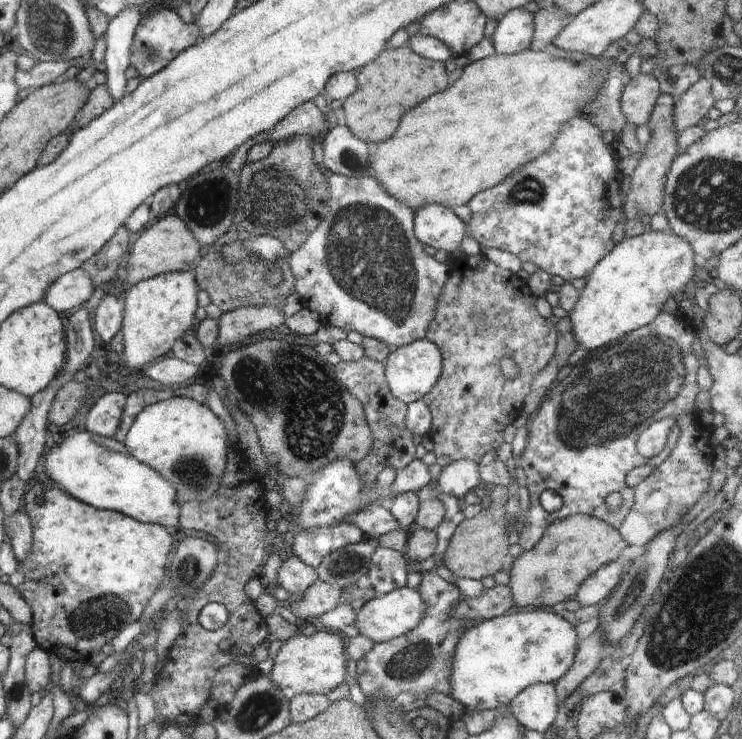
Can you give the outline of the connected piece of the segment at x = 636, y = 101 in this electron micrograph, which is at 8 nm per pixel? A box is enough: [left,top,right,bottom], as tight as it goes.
[621,74,661,126]

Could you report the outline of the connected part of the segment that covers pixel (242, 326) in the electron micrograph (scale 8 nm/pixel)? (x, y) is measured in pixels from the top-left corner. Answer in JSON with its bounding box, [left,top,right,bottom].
[218,305,285,346]

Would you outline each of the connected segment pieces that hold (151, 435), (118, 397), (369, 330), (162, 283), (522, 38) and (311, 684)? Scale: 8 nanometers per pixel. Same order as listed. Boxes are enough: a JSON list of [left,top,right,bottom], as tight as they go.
[[124,397,228,502],[85,394,127,438],[286,172,449,349],[122,272,198,371],[491,8,534,55],[270,630,348,700]]

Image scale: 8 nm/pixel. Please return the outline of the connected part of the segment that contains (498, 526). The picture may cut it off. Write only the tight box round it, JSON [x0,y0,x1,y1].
[442,501,509,580]

